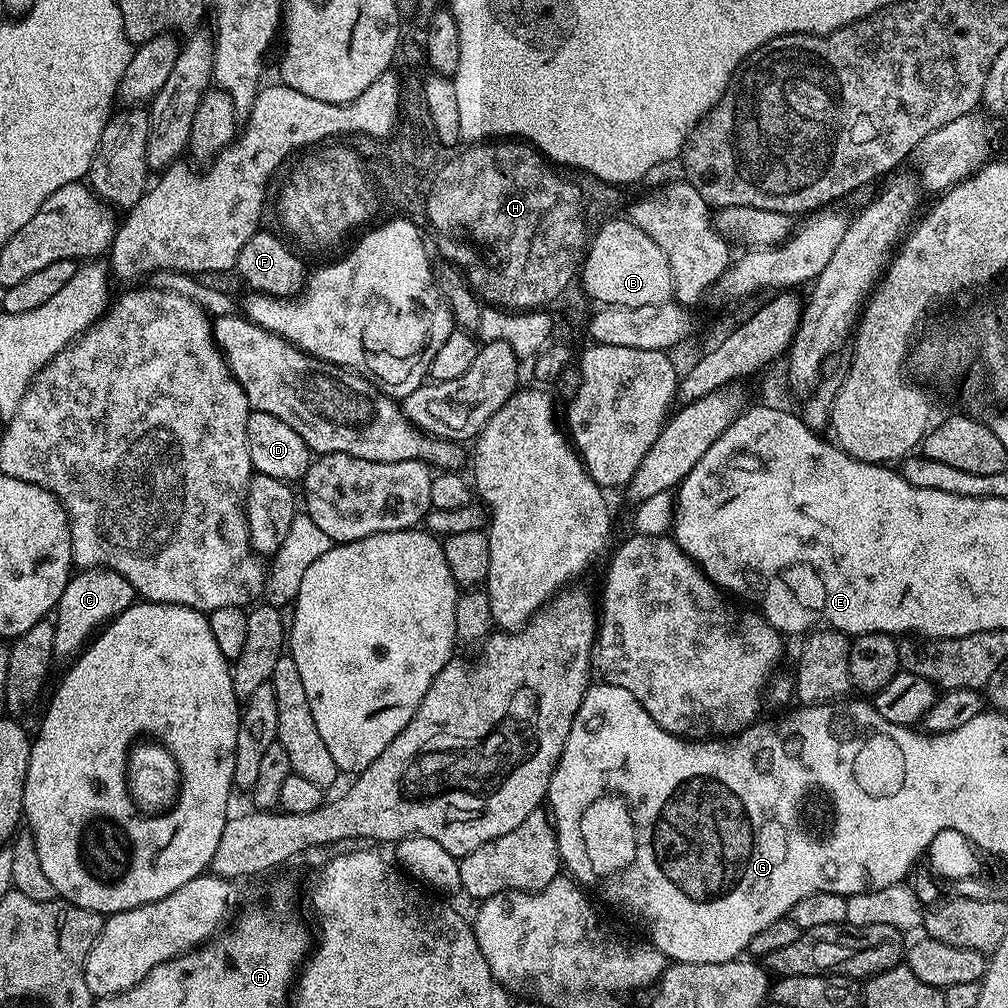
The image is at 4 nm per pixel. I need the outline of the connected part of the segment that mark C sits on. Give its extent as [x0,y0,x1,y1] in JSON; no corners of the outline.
[54,568,136,657]

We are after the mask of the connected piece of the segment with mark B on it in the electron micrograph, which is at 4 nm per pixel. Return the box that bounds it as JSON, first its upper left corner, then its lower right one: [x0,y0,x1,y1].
[578,218,673,306]

